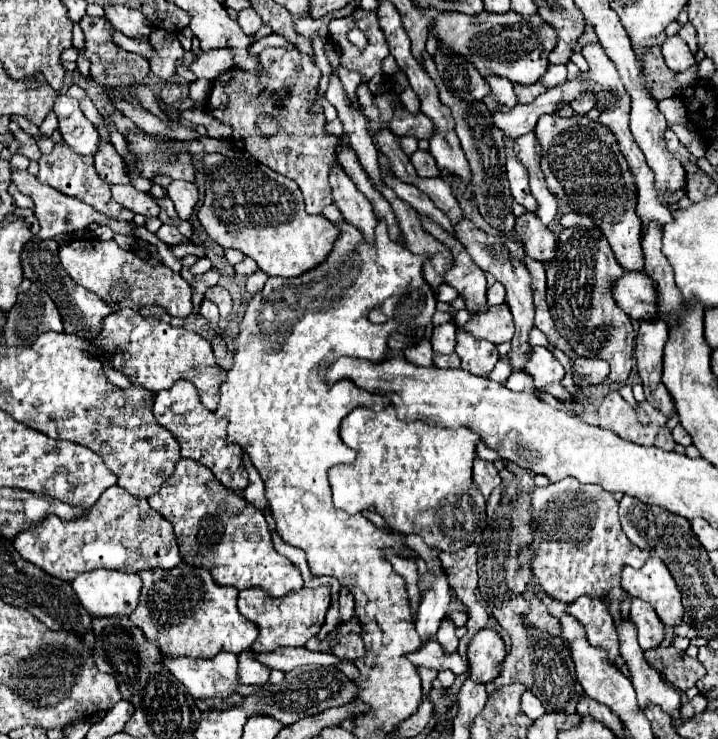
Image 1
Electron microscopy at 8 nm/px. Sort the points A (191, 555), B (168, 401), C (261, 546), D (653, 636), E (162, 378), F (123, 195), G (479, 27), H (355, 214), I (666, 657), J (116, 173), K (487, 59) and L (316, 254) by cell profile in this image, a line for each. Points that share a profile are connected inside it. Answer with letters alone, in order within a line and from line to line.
A C
B
D
E
F
G K
H
I
J
L

